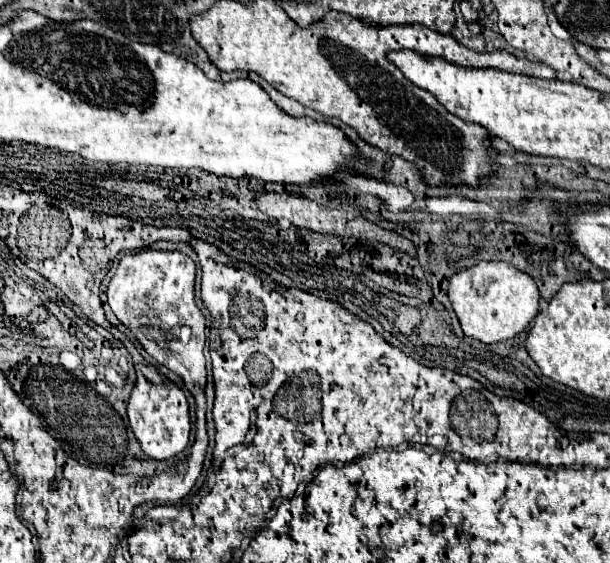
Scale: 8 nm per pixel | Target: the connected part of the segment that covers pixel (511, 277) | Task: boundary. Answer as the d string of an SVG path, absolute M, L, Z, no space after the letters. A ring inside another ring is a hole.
M481 261L449 279L449 301L467 337L483 343L507 341L529 329L539 311L539 289L527 273L505 263Z

